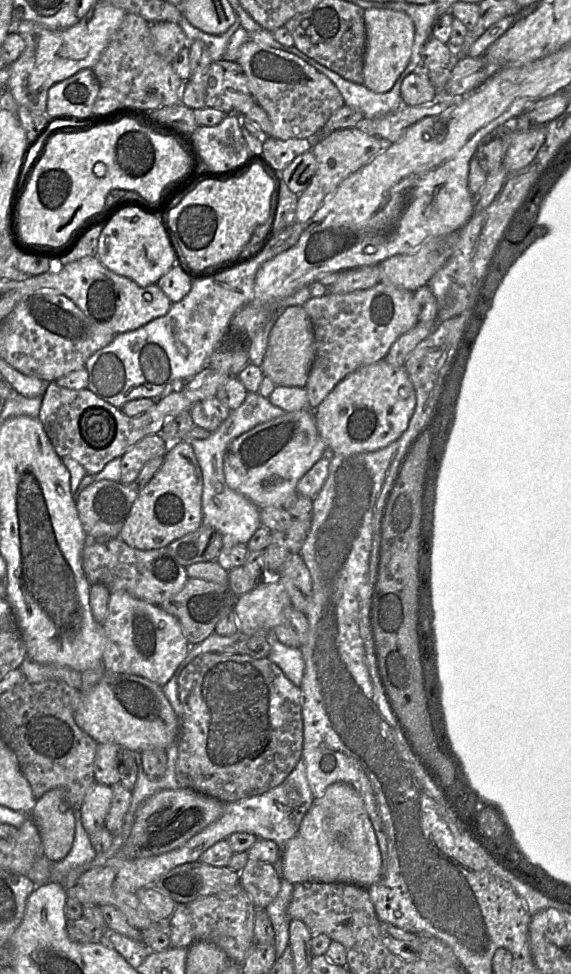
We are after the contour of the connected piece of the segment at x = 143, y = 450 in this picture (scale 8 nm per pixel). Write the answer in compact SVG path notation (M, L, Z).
M160 433L142 438L122 455L120 481L125 484L133 482L144 464L152 458L164 457L170 445L171 442Z

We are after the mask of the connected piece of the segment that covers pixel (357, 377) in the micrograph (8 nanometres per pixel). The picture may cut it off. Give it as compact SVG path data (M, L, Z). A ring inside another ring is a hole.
M381 359L364 365L342 379L314 410L318 432L334 454L353 455L386 447L407 429L416 407L416 394L405 366L393 366Z

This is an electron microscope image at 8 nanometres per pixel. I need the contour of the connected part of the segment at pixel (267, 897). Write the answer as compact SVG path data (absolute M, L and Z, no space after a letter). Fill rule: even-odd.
M248 860L239 871L240 883L251 897L256 908L265 909L279 893L282 877L273 864Z

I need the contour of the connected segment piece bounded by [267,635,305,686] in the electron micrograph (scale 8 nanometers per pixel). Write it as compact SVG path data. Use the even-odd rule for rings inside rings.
M268 635L268 641L270 652L267 658L274 662L294 685L300 686L305 671L300 649L281 643L273 635Z

